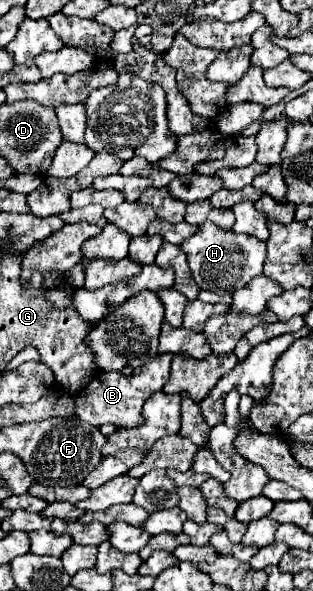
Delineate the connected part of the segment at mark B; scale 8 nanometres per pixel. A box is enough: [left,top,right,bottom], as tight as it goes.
[75,354,171,428]

